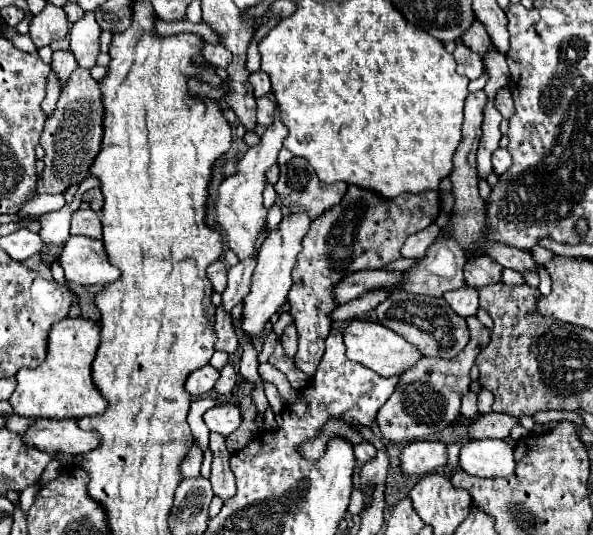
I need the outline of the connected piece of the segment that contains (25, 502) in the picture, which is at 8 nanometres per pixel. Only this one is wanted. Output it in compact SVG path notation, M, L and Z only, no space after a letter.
M34 485L20 492L20 507L24 516L27 516L28 510L34 502L35 495L39 488L39 485Z

